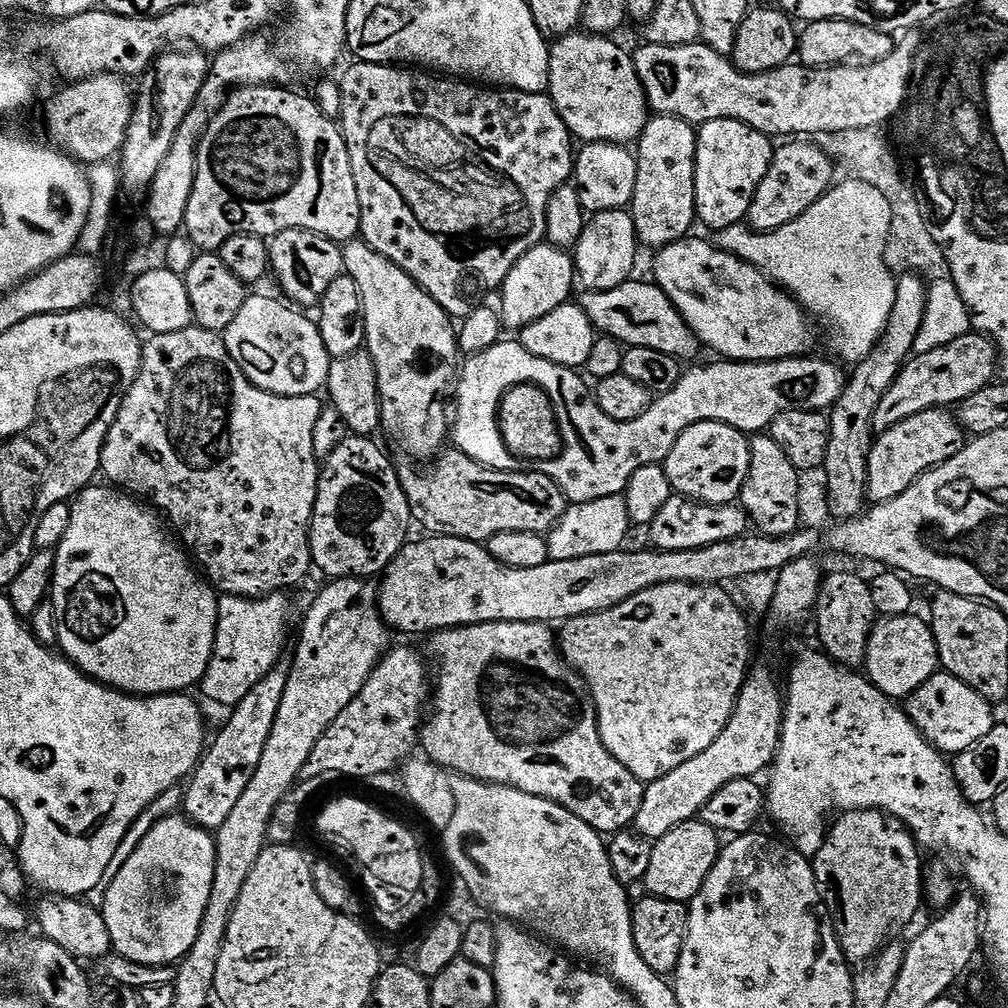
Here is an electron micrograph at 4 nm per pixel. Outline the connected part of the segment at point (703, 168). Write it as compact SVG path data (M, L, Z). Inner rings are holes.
M739 118L709 120L701 123L696 137L696 202L701 209L709 208L724 222L740 222L749 215L759 184L764 181L772 165L774 144L759 127L743 124Z

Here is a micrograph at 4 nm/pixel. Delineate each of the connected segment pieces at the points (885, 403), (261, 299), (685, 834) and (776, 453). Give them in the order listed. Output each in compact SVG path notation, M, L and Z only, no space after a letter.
M976 332L961 334L943 348L917 353L901 367L895 382L881 398L871 427L885 432L907 418L917 417L928 408L969 401L991 385L992 376L996 374L997 358L995 345L985 335Z
M249 295L228 331L223 333L222 339L234 362L238 362L244 376L254 386L279 396L311 396L327 385L333 357L328 355L322 342L319 323L313 317L311 320L310 317L303 316L300 313L303 311L297 310L291 303L280 300L275 300L272 296Z
M693 818L685 823L677 824L660 841L652 844L650 866L642 881L647 895L652 898L671 900L681 906L695 901L708 878L708 872L716 865L716 857L722 847L721 837L710 826L703 824L700 819Z
M768 434L753 435L748 453L748 476L744 480L744 489L739 494L739 503L744 503L745 510L760 523L761 533L769 537L779 537L792 532L797 527L796 520L801 519L800 503L796 501L800 477L795 466Z

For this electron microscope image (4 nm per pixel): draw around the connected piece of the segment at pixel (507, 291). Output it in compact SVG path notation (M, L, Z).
M536 242L529 247L510 274L504 279L502 324L505 329L523 330L527 324L550 314L558 306L569 303L572 287L578 284L576 261L571 251L557 248L551 242Z

